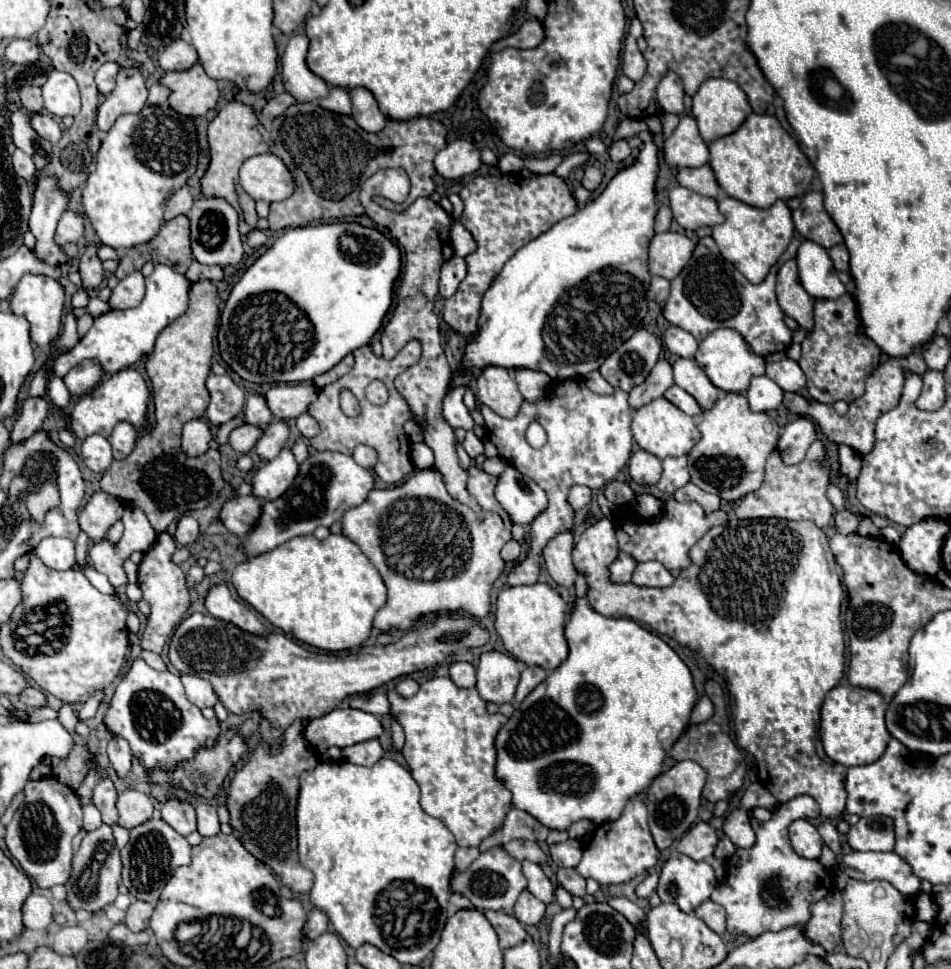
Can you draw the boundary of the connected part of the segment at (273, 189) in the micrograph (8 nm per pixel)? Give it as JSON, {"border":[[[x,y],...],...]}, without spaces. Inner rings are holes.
{"border":[[[272,153],[256,155],[240,167],[240,185],[254,201],[284,201],[294,193],[294,179],[284,161]]]}

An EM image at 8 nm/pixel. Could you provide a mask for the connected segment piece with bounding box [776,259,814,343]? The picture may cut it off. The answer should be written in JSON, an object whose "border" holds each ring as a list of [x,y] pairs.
{"border":[[[788,259],[780,271],[778,271],[778,283],[776,283],[776,295],[778,295],[778,305],[782,311],[796,319],[800,323],[800,331],[794,333],[794,343],[800,343],[806,335],[806,331],[812,329],[812,305],[814,299],[804,291],[804,287],[798,281],[798,269],[796,261]]]}

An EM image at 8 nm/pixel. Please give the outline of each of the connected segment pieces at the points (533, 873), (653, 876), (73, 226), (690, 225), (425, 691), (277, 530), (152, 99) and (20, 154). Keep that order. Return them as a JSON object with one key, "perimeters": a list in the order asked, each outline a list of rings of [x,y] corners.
{"perimeters":[[[[520,861],[522,863],[522,873],[528,879],[528,891],[540,899],[542,903],[550,903],[554,899],[554,885],[550,883],[550,879],[544,875],[542,867],[538,863],[532,861]]],[[[653,872],[636,887],[635,893],[639,898],[647,898],[655,892],[659,879],[659,873]]],[[[66,211],[58,223],[58,231],[56,231],[56,243],[68,245],[68,243],[78,243],[84,235],[84,219],[82,215],[74,213],[74,211]]],[[[674,187],[670,191],[670,207],[674,213],[674,219],[682,229],[696,231],[704,225],[714,227],[724,221],[724,215],[720,215],[716,201],[702,197],[686,187]]],[[[448,677],[424,681],[412,697],[402,697],[394,689],[388,691],[386,697],[390,701],[390,715],[402,725],[406,735],[402,757],[414,781],[420,785],[420,807],[428,815],[444,821],[460,847],[478,847],[482,839],[500,829],[504,817],[514,807],[512,793],[506,789],[504,781],[496,777],[496,733],[508,719],[502,713],[490,715],[476,689],[456,687]]],[[[336,451],[314,453],[300,463],[292,487],[278,501],[264,503],[264,513],[256,529],[244,541],[244,551],[248,555],[260,555],[276,549],[292,537],[314,533],[318,525],[330,527],[334,521],[340,521],[348,509],[364,503],[370,489],[374,489],[372,471],[360,467],[352,457]]],[[[158,81],[152,83],[152,85],[150,85],[150,95],[148,95],[148,105],[162,105],[162,103],[166,101],[168,93],[170,93],[170,91],[168,91],[166,87],[162,87]]],[[[16,149],[14,155],[12,155],[12,165],[14,165],[14,171],[18,177],[24,177],[26,181],[30,181],[36,173],[36,165],[32,161],[32,157],[28,157],[24,151]]]]}

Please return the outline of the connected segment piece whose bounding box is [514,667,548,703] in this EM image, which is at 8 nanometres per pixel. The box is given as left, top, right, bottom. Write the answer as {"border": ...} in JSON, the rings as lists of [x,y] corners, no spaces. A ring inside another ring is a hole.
{"border":[[[526,667],[522,671],[522,679],[518,683],[518,689],[516,689],[516,703],[522,703],[524,697],[536,687],[540,685],[540,681],[544,681],[544,677],[548,675],[548,671],[544,671],[542,667]]]}

